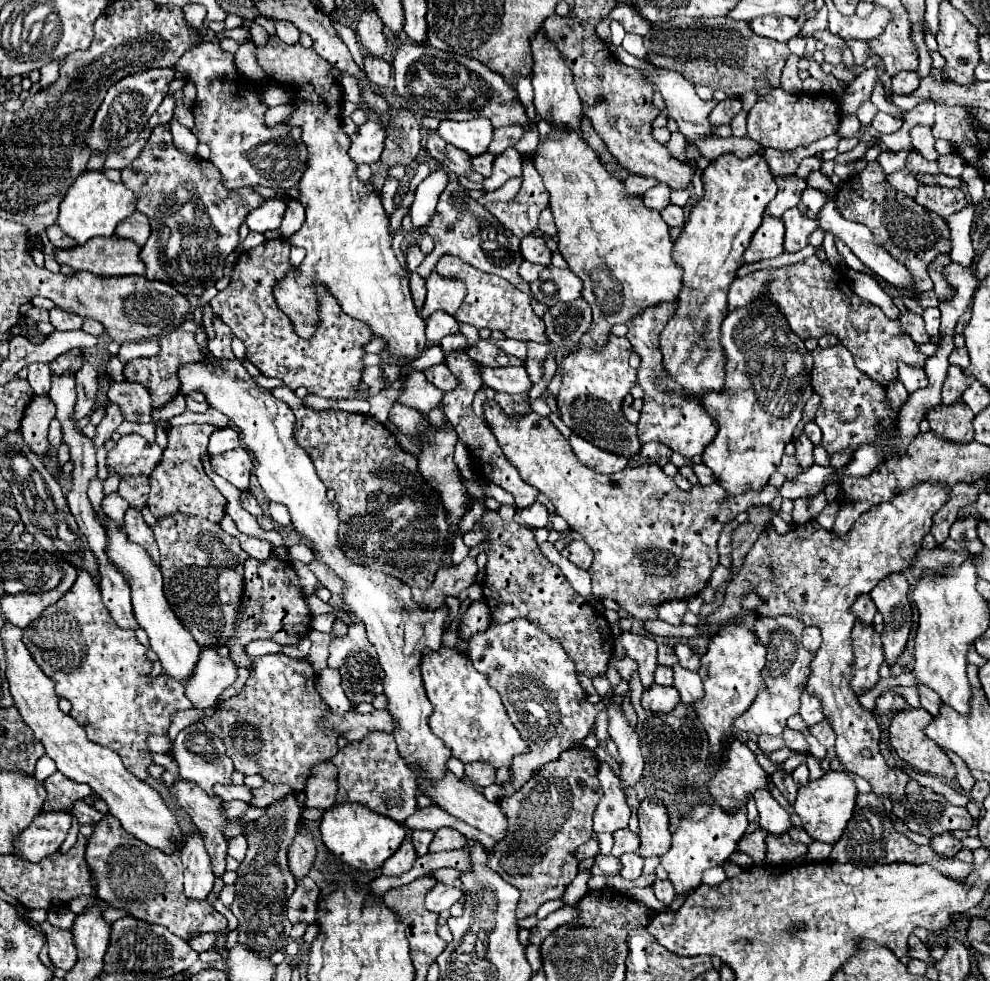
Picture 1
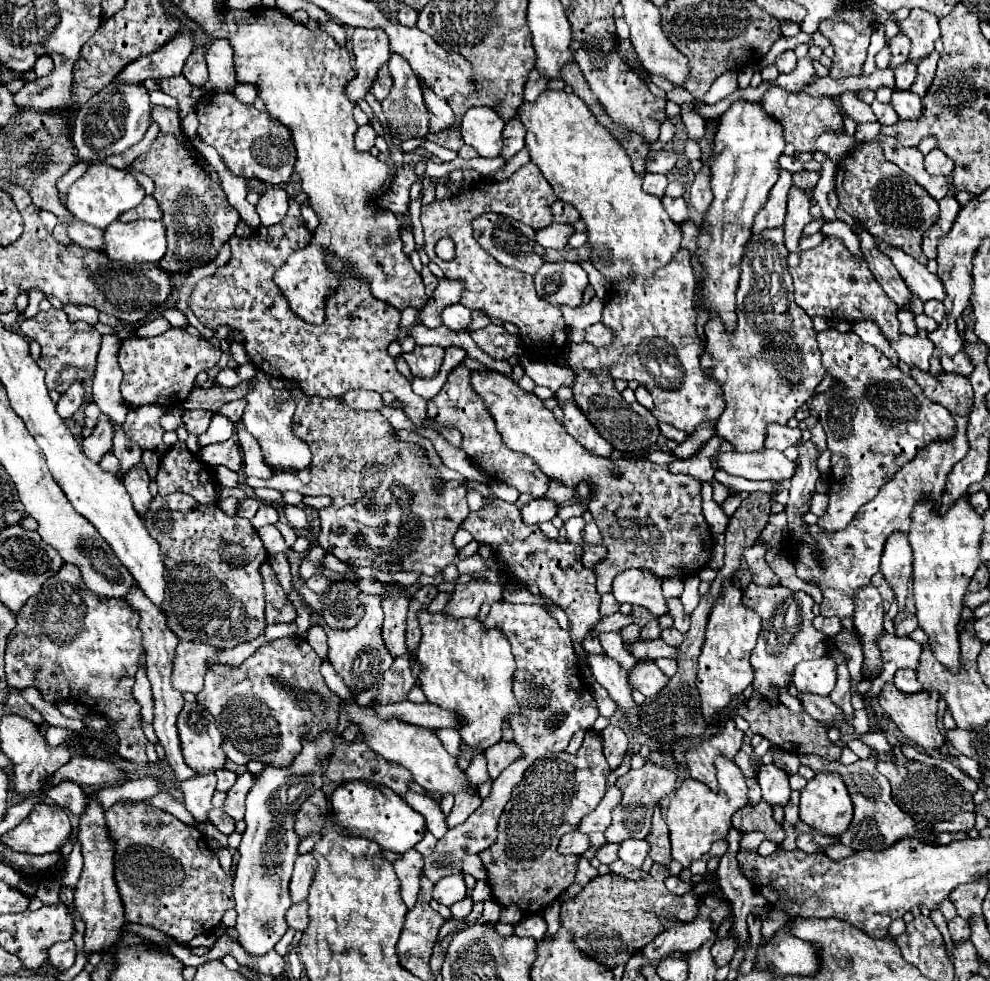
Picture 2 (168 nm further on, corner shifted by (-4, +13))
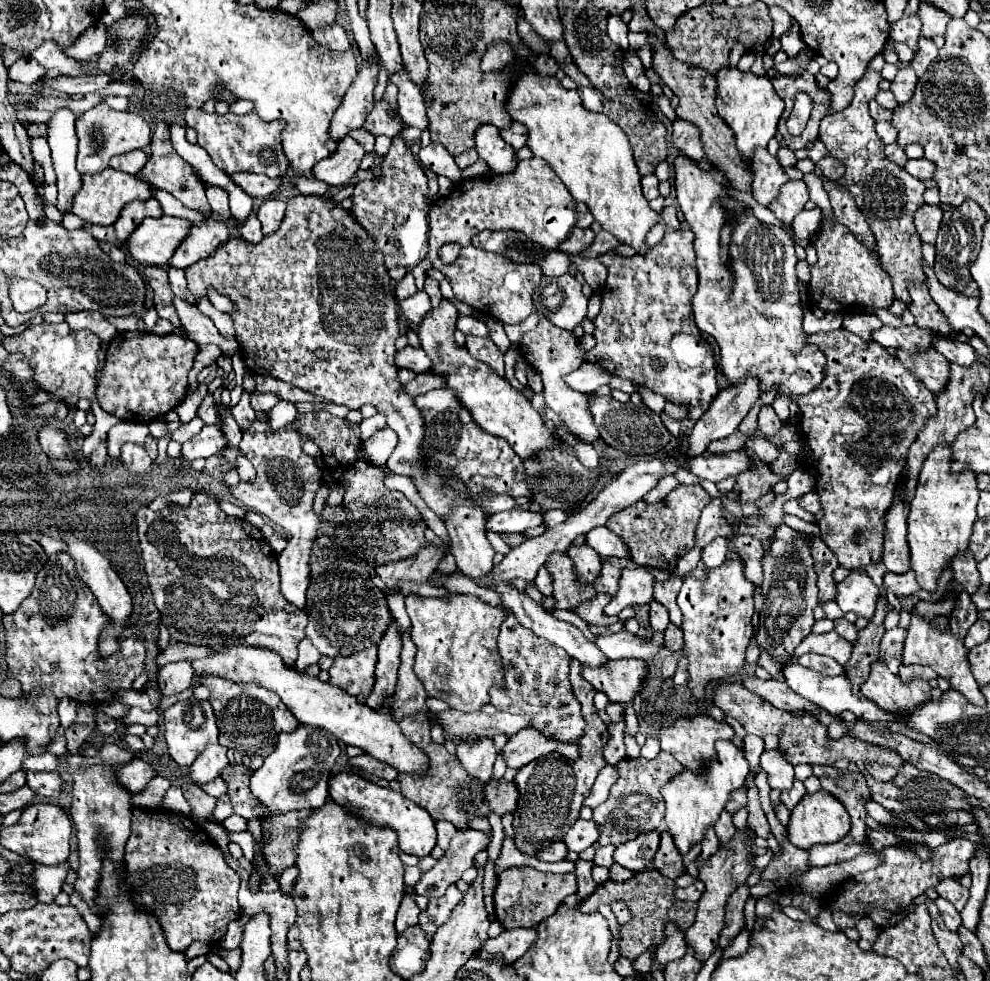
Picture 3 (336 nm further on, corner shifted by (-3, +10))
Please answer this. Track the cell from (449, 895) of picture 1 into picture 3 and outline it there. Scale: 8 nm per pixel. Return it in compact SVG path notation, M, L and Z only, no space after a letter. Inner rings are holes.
M451 885L443 897L429 899L427 909L419 913L419 927L425 931L425 935L429 935L429 939L435 935L437 927L445 923L445 919L449 919L449 913L457 907L461 897L461 891L455 885Z

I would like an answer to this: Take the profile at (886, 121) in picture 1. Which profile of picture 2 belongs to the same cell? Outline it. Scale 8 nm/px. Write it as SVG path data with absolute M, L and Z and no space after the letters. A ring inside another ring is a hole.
M878 100L872 102L872 110L876 114L876 118L882 122L882 124L896 124L900 118L898 114L894 112L894 108L890 104L880 104Z

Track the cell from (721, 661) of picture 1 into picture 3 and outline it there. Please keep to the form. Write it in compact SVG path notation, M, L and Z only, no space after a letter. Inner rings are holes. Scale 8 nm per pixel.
M727 559L721 567L705 569L707 579L699 581L683 577L677 603L683 611L683 655L689 659L689 689L697 699L703 699L703 689L709 681L735 675L745 663L745 649L749 645L753 627L751 615L755 583L743 573L743 561Z

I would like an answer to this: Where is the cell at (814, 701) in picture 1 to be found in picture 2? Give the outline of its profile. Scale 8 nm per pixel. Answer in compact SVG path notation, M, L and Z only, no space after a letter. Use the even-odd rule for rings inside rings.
M822 656L818 660L808 660L800 662L794 668L794 686L802 692L818 694L818 696L828 696L834 690L836 684L836 668L834 668L834 658Z

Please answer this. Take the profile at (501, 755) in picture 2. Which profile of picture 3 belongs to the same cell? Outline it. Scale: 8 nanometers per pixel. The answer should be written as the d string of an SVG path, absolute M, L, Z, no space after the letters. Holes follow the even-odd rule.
M527 727L527 729L521 729L515 737L511 737L503 749L507 767L515 767L515 769L551 752L558 752L569 760L575 760L579 756L579 747L577 744L557 743L541 735L537 729Z

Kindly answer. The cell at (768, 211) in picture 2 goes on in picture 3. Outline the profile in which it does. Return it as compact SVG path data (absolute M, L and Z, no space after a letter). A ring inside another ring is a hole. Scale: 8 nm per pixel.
M759 147L755 151L753 157L753 197L761 203L761 205L769 205L777 195L783 183L789 181L787 173L783 171L783 167L779 165L777 157L773 157L765 147Z

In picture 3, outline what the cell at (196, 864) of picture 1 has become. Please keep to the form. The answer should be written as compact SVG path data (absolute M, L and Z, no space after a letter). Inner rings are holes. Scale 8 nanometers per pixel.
M209 743L209 747L205 747L205 751L191 765L193 783L201 785L207 781L213 781L227 767L227 763L229 763L227 747L223 747L219 743Z

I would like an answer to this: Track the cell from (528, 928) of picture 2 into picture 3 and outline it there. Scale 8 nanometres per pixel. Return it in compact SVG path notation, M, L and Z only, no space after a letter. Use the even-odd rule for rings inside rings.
M513 929L513 931L503 931L495 939L487 939L485 947L477 951L477 959L481 961L491 961L497 953L503 953L503 961L513 963L515 959L523 957L531 943L537 939L537 933L533 929Z

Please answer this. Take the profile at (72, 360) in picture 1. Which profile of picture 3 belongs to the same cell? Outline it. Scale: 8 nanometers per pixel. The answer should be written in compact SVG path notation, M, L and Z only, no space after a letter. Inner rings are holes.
M63 321L59 325L41 323L27 327L19 335L3 337L1 345L9 353L25 355L27 363L33 367L33 379L41 389L63 397L69 405L75 405L81 397L93 399L95 395L95 367L97 367L99 341L101 339L91 331L85 329L71 331L69 325Z

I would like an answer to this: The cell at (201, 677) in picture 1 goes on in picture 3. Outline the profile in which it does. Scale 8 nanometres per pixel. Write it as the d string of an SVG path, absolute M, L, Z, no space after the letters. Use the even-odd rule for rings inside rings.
M189 661L169 663L159 669L159 677L157 677L159 689L165 697L171 697L189 689L191 681L193 681L193 667Z

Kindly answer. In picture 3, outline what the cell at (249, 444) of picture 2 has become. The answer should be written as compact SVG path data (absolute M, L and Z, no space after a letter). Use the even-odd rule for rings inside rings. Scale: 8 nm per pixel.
M243 391L241 401L231 409L231 413L233 413L233 417L235 417L235 421L239 423L241 429L247 429L251 425L251 421L255 421L255 411L253 411L253 407L249 403L249 397L251 395L247 391Z

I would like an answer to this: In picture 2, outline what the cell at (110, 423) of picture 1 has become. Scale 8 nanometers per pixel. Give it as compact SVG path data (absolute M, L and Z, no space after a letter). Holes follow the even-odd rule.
M100 414L94 432L88 438L84 438L82 450L86 452L86 456L90 456L90 460L100 462L102 456L112 450L112 438L114 438L114 424L110 416Z

